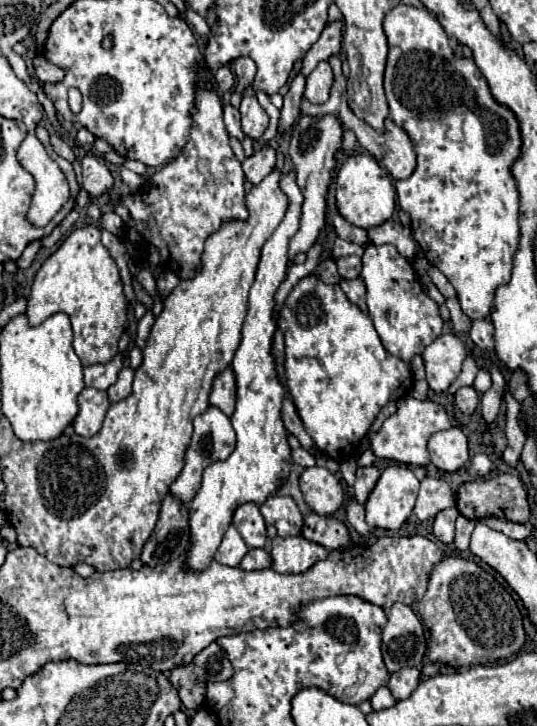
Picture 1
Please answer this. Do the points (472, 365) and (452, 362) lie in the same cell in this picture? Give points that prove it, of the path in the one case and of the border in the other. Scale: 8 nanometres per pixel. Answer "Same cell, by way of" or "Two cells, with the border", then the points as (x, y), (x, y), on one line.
Two cells, with the border (447, 393), (448, 388), (456, 381), (456, 378), (458, 378), (458, 376), (460, 375), (464, 360), (466, 360), (466, 358), (471, 353)

